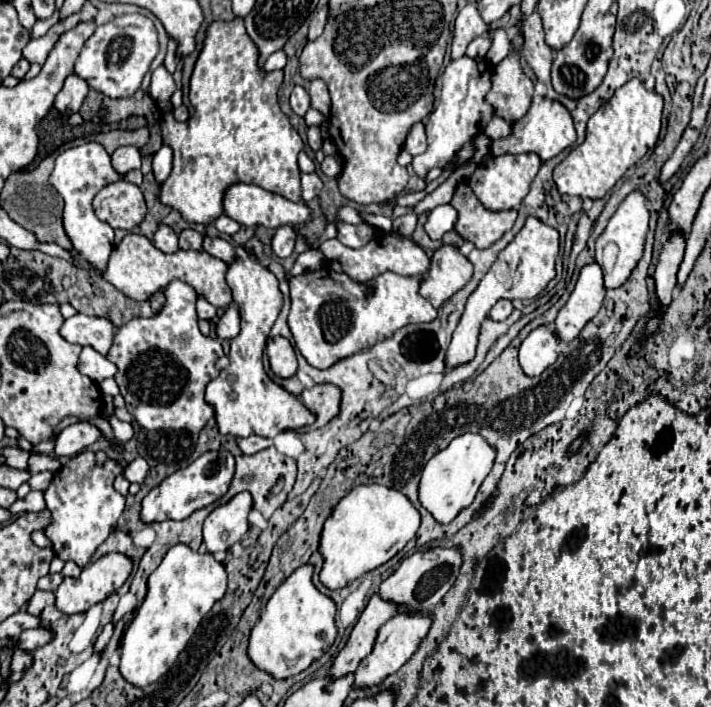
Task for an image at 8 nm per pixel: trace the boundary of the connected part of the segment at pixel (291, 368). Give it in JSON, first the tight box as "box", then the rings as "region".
{"box":[266,337,298,377],"region":[[[272,337],[266,347],[266,355],[270,359],[270,367],[280,377],[292,377],[298,369],[296,353],[292,343],[286,337]]]}

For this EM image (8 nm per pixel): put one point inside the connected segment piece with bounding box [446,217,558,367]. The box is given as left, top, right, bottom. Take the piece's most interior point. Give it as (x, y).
(524, 267)

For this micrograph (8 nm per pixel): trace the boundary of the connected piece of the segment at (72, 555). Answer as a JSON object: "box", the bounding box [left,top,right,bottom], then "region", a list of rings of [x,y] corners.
{"box":[44,453,124,567],"region":[[[82,453],[56,471],[50,487],[44,491],[46,507],[52,513],[52,523],[46,529],[46,537],[52,541],[56,555],[62,561],[74,561],[84,567],[98,545],[112,533],[120,513],[124,511],[124,495],[120,495],[112,483],[122,467],[108,459],[102,467],[94,463],[92,453]]]}

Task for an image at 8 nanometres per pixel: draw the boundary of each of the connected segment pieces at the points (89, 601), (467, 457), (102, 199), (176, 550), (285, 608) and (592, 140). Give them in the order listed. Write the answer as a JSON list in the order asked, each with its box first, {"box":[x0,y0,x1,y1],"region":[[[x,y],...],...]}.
[{"box":[56,553,132,615],"region":[[[106,553],[100,559],[86,565],[82,569],[80,577],[76,577],[76,579],[74,577],[64,577],[62,585],[56,589],[56,605],[66,615],[88,611],[94,603],[104,601],[110,593],[120,589],[124,585],[124,581],[128,579],[130,571],[132,571],[132,559],[128,555],[124,555],[124,553]]]},{"box":[418,433,494,525],"region":[[[474,433],[456,437],[446,449],[438,451],[422,471],[418,495],[422,507],[428,509],[440,525],[452,523],[456,515],[474,501],[482,481],[492,469],[492,463],[494,463],[494,449],[490,449],[484,437],[478,437]]]},{"box":[94,181,146,231],"region":[[[116,181],[106,185],[94,197],[94,211],[96,217],[108,223],[112,229],[132,231],[144,221],[146,203],[142,191],[136,185],[128,181]]]},{"box":[120,545,226,687],"region":[[[174,545],[158,569],[148,579],[144,603],[136,609],[136,617],[122,641],[120,673],[136,687],[158,681],[186,647],[202,617],[226,593],[226,571],[212,553],[192,551],[188,545]]]},{"box":[248,565,336,679],"region":[[[312,565],[298,567],[270,597],[260,619],[250,631],[248,657],[274,679],[288,679],[306,671],[320,659],[336,639],[336,605],[312,583]]]},{"box":[554,79,664,199],"region":[[[632,79],[622,85],[612,99],[590,117],[586,141],[572,149],[554,169],[554,183],[558,191],[564,195],[602,199],[616,185],[616,181],[656,145],[662,105],[664,99],[656,91],[648,91],[642,81]]]}]

